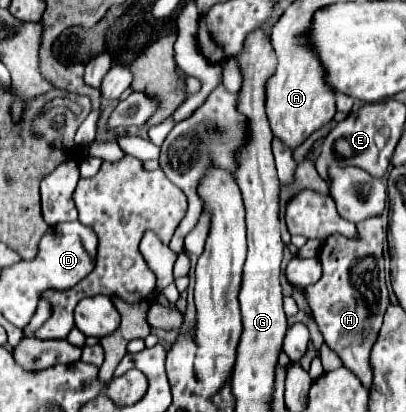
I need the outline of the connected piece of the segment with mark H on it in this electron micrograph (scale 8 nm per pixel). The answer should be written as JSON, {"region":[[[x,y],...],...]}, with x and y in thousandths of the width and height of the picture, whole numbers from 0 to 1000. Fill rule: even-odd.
{"region":[[[936,529],[892,534],[877,553],[877,578],[852,578],[837,568],[818,568],[803,578],[783,617],[798,650],[793,675],[778,689],[754,694],[749,718],[803,840],[837,864],[842,883],[872,913],[882,913],[901,947],[916,947],[921,913],[911,888],[911,850],[931,825],[941,772],[951,762],[951,748],[961,743],[941,621],[951,563]]]}

